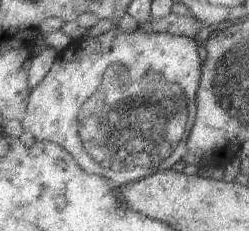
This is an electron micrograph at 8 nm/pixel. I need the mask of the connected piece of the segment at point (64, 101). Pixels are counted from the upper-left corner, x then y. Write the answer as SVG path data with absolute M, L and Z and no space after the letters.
M115 28L97 37L75 40L69 49L59 52L57 63L45 81L35 88L35 91L32 91L29 97L29 115L23 122L23 129L33 133L37 140L60 143L75 155L75 159L78 159L79 165L85 171L104 175L111 184L117 187L127 187L129 183L139 181L140 175L153 175L159 171L169 170L189 153L189 140L197 125L199 91L202 89L203 70L205 69L203 57L201 57L201 46L194 37L171 33L149 33L141 28L137 28L130 34Z

